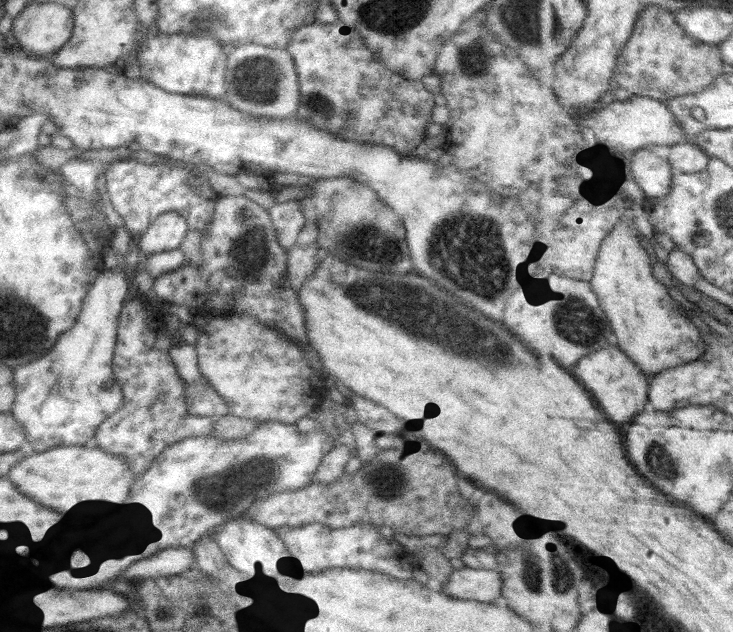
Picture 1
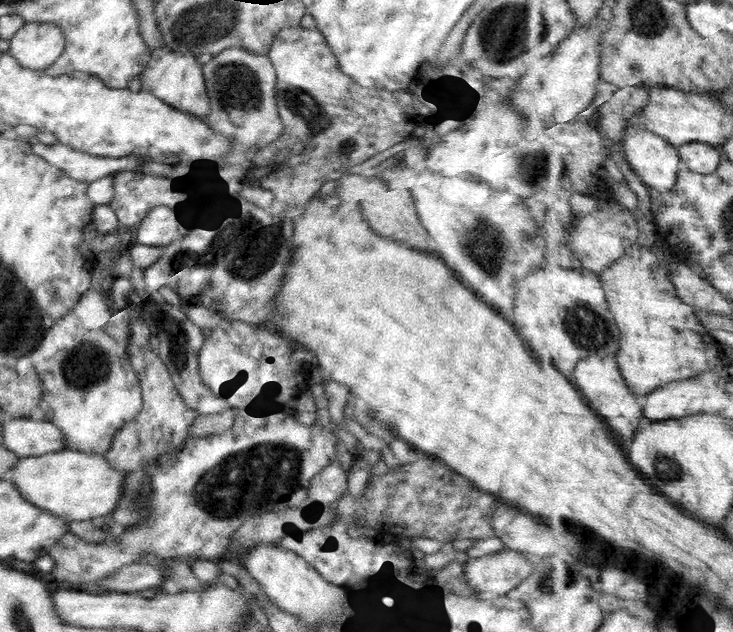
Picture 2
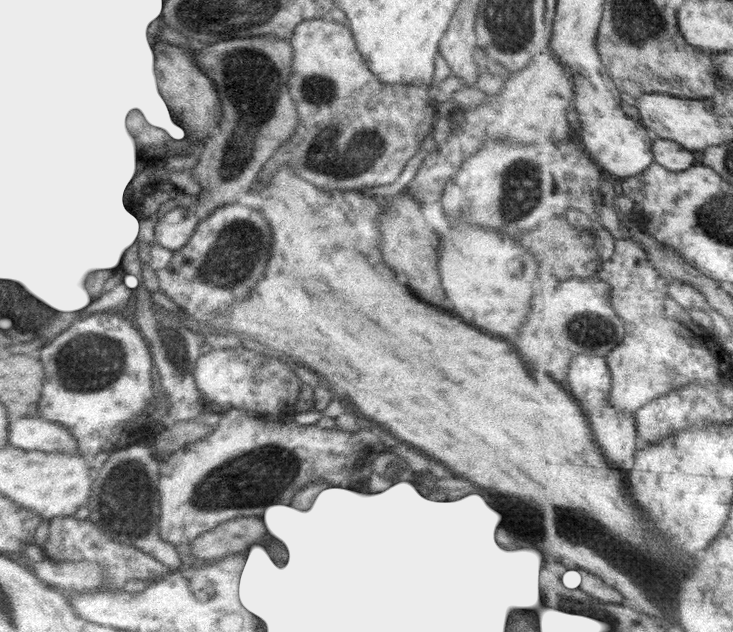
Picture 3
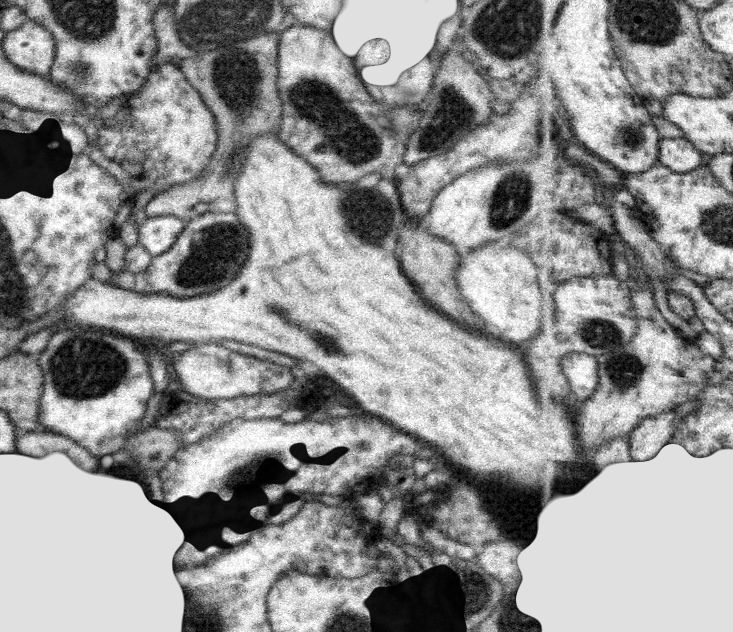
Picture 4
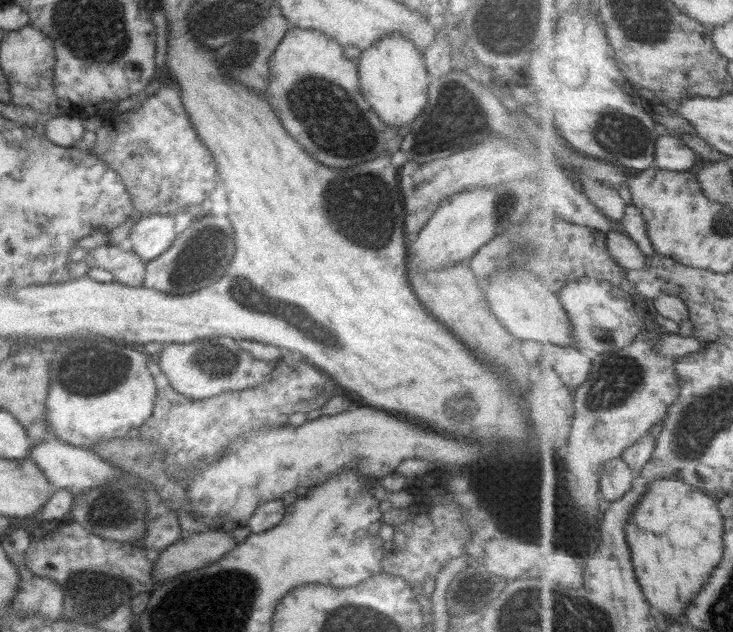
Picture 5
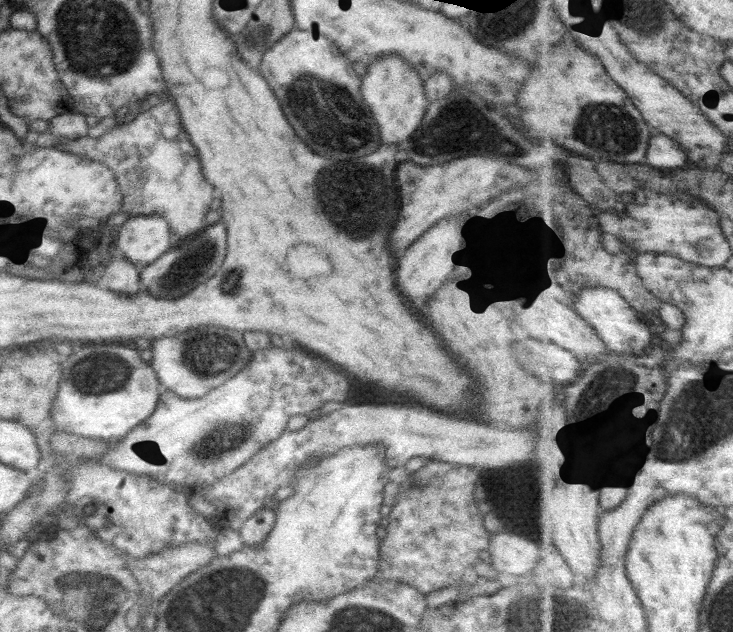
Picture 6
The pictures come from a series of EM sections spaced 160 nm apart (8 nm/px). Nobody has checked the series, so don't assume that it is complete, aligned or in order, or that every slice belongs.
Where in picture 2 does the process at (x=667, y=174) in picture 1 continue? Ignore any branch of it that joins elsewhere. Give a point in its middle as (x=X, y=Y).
(x=657, y=162)

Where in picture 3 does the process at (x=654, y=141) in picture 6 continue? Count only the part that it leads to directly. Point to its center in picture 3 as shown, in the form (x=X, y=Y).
(x=673, y=156)

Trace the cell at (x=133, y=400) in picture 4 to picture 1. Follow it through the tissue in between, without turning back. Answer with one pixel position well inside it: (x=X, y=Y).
(x=60, y=400)

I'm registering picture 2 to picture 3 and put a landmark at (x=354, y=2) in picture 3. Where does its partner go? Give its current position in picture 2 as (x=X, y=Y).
(x=328, y=15)

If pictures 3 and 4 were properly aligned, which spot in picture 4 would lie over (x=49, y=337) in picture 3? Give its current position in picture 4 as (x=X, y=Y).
(x=35, y=343)

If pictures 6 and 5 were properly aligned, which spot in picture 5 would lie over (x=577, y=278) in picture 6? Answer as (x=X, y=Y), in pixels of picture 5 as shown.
(x=577, y=278)

